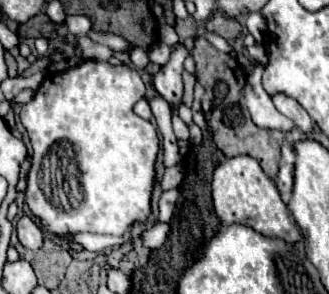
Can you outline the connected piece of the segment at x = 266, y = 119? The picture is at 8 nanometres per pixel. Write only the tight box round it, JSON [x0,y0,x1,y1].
[243,65,293,132]

